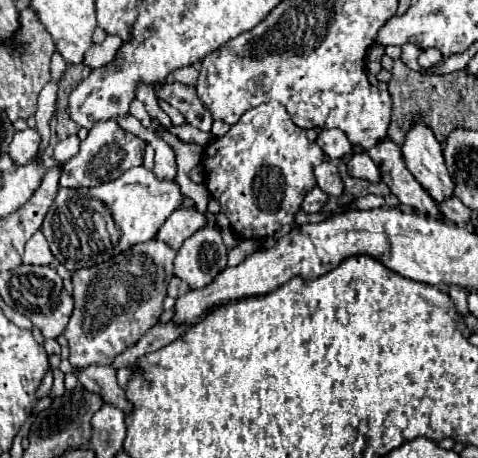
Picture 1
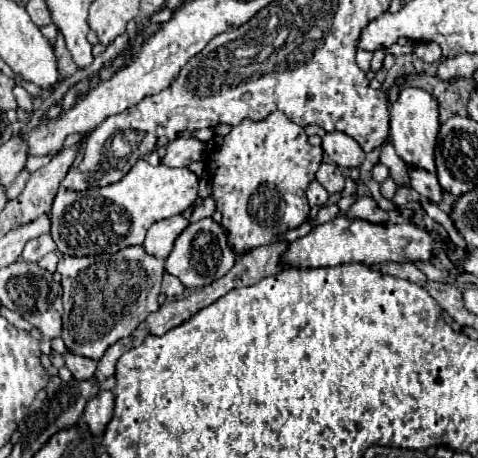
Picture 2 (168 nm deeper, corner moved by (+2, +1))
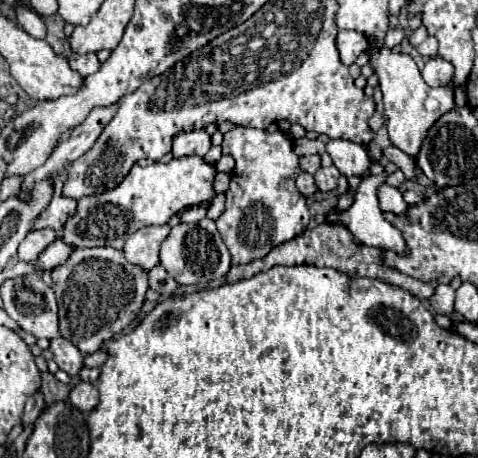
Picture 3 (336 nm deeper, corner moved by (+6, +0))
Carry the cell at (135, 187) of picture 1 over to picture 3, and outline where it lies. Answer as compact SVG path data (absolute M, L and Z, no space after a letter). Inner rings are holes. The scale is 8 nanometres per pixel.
M200 156L172 158L170 162L154 162L150 166L134 164L116 188L80 198L76 210L68 216L60 238L72 248L112 246L122 250L128 236L136 230L152 224L166 224L174 214L190 206L210 202L214 196L214 174L216 168L206 164Z

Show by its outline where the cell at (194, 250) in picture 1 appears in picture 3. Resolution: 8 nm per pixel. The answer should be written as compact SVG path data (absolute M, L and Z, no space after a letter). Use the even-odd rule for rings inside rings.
M204 218L196 224L180 222L178 226L172 228L170 236L162 242L160 264L178 284L208 284L212 280L224 278L224 274L230 270L232 258L222 242L222 236L214 220Z

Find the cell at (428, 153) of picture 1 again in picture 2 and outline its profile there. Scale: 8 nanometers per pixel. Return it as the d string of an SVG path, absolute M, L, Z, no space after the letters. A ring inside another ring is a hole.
M404 87L398 93L398 99L390 107L390 141L398 153L398 157L414 167L426 169L430 173L436 171L434 165L434 145L438 135L438 101L432 93L422 91L418 87Z

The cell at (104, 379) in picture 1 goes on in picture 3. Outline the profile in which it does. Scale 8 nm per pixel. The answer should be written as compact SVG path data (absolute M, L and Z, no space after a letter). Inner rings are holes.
M54 338L50 340L50 350L60 370L68 372L70 376L78 376L84 366L84 356L80 354L80 350L76 350L76 346L72 346L72 342L68 342L66 338Z

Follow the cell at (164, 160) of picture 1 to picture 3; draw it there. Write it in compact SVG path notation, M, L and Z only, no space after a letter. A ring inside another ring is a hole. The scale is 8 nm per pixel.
M194 130L194 132L180 132L174 138L172 144L172 154L174 158L182 158L182 156L204 156L210 148L210 136L204 130Z

